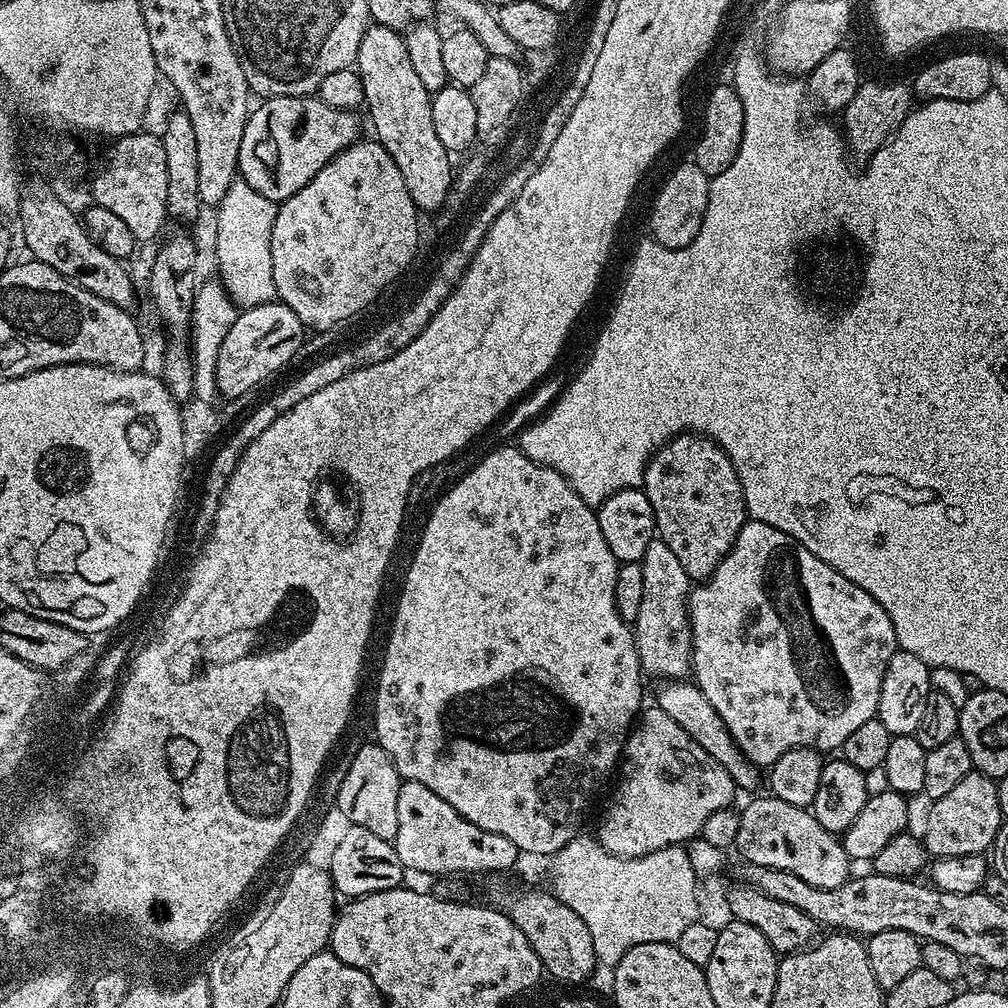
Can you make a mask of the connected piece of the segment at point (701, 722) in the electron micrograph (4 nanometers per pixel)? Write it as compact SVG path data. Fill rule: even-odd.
M685 678L666 680L659 686L661 688L656 692L655 707L666 710L666 714L670 714L670 718L674 718L674 722L678 722L678 726L682 726L682 730L686 730L686 734L690 734L690 738L694 738L694 742L698 742L702 750L706 750L706 754L710 754L710 758L714 758L714 762L718 762L718 766L722 766L726 774L730 774L733 785L737 789L752 788L759 780L761 783L761 769L744 757L740 747L732 741L730 730L726 730L726 722L722 722L718 710L710 706L706 694L702 694L696 683Z

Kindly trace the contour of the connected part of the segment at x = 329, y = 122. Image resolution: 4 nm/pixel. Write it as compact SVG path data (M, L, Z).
M270 96L248 113L246 130L238 154L239 175L262 194L277 202L289 200L306 182L342 150L361 139L360 120L355 111L343 112L312 98Z

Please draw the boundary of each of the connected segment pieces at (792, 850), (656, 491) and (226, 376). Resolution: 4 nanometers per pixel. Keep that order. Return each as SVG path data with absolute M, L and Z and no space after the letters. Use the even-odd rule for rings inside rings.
M771 794L760 796L742 808L735 847L740 848L744 855L741 857L749 864L790 870L790 874L798 874L798 878L819 888L842 886L854 868L837 833L827 832L809 809L790 806L790 802L782 802Z
M681 434L673 436L667 444L657 448L644 471L642 490L654 506L658 539L666 542L670 550L682 562L689 581L703 582L712 576L734 546L738 530L749 520L748 508L744 505L742 486L730 458L708 436Z
M273 302L243 309L237 315L234 326L230 326L230 334L226 334L222 350L218 352L216 377L221 397L244 396L275 372L282 371L299 354L304 335L304 324L290 306Z

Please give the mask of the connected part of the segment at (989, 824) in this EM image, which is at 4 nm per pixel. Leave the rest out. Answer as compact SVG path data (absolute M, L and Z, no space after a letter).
M973 770L958 782L942 798L931 801L928 821L924 824L924 849L929 857L961 856L962 854L984 854L991 849L1002 823L998 802L997 781Z

